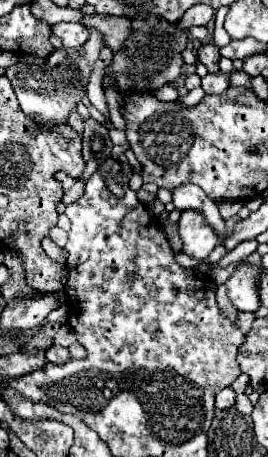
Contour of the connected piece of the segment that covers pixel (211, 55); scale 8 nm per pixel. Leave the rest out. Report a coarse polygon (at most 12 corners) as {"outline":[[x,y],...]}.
{"outline":[[203,45],[197,51],[199,61],[209,73],[219,73],[219,49]]}

